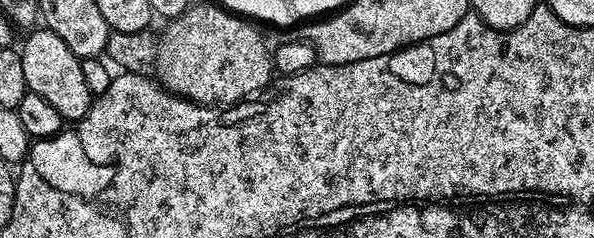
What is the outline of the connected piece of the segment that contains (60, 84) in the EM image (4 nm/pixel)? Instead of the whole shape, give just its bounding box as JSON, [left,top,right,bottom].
[20,26,95,122]

